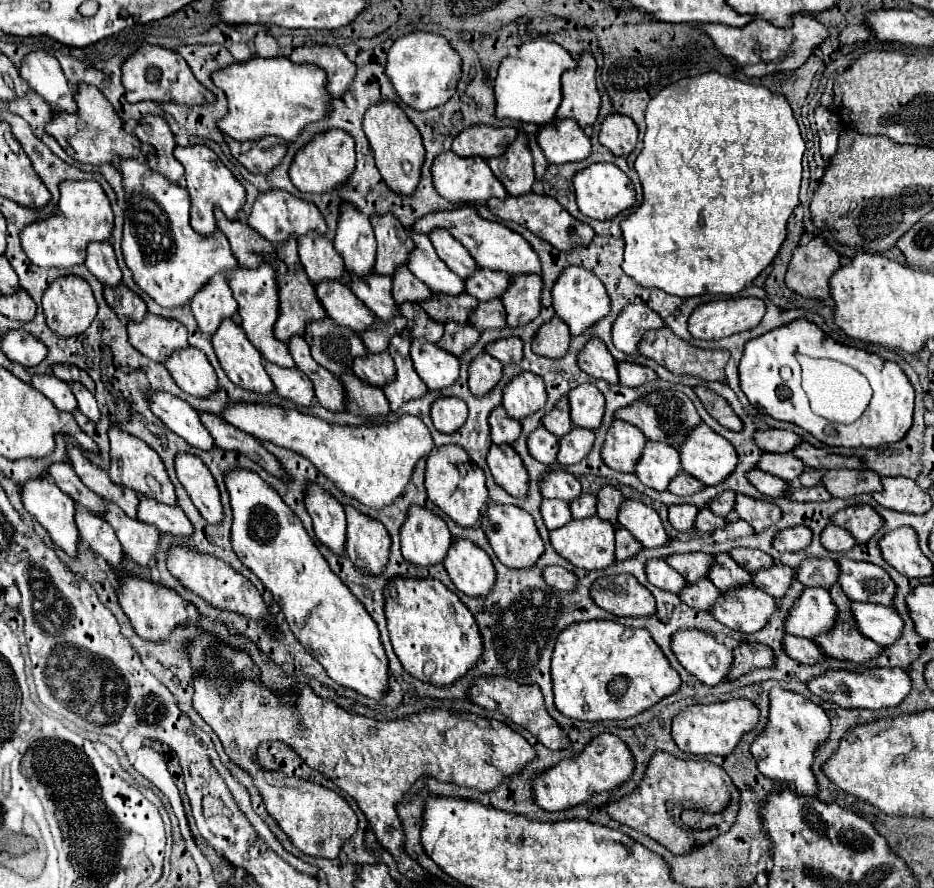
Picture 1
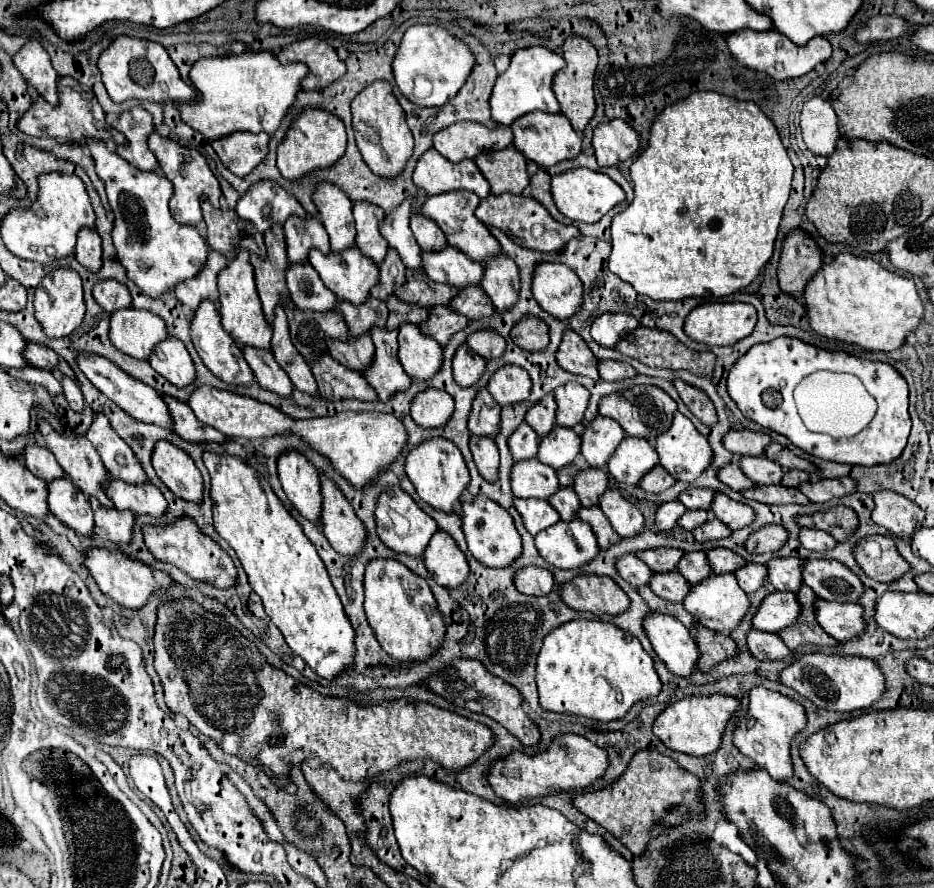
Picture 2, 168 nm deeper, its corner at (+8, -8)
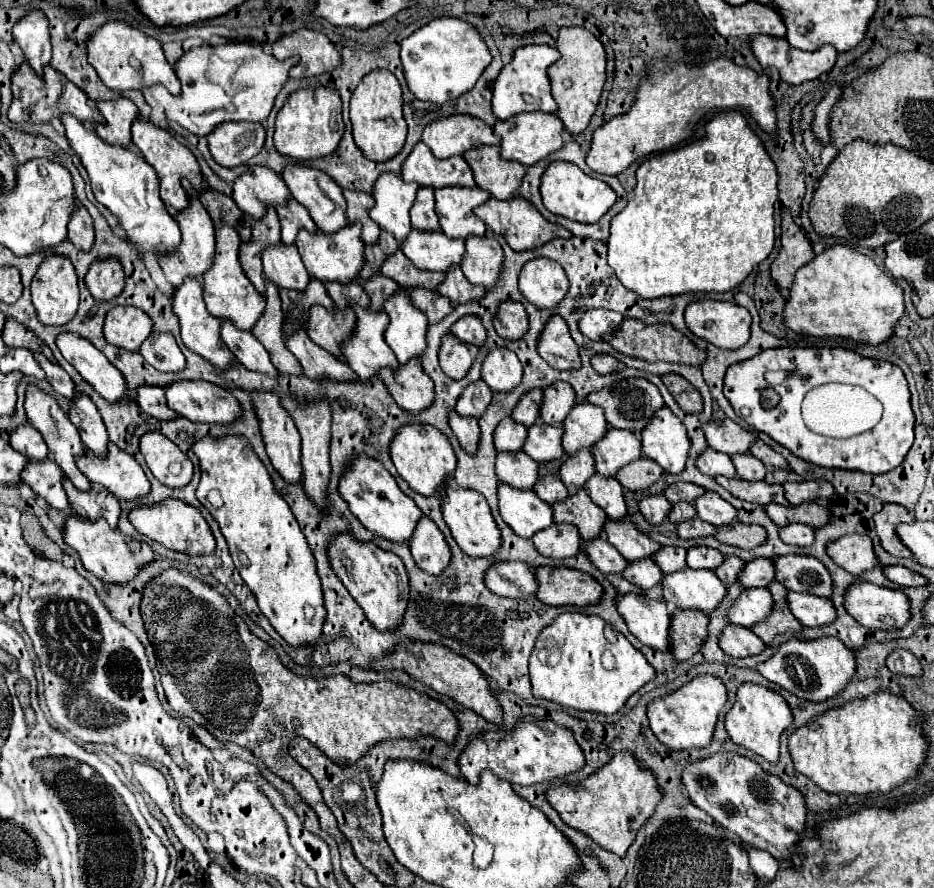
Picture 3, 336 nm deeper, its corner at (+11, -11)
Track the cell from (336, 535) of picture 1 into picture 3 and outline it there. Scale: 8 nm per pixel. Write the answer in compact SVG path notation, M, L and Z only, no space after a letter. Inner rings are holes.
M254 391L252 393L252 405L256 409L256 417L260 419L260 433L266 445L266 453L274 465L274 469L286 479L286 481L300 481L302 479L302 465L300 465L300 435L294 425L294 419L288 415L288 411L280 405L280 399L272 391Z

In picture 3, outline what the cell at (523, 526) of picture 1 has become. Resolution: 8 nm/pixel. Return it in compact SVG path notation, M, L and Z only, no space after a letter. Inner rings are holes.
M446 485L446 497L442 499L442 515L446 525L452 531L452 537L456 539L458 547L470 555L470 557L488 557L492 553L498 551L500 547L500 529L494 523L494 517L490 513L490 507L486 503L486 499L472 491L472 489L452 489Z

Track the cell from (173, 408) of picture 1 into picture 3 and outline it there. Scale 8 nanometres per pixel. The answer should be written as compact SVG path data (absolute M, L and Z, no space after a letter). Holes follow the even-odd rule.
M60 333L56 337L56 345L64 359L72 363L72 367L106 399L120 401L126 395L122 373L100 353L88 339L76 333Z

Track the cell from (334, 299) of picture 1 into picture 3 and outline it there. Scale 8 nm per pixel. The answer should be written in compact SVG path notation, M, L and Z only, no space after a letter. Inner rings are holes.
M272 245L262 251L264 277L272 279L278 287L284 289L306 289L310 277L300 261L296 245Z

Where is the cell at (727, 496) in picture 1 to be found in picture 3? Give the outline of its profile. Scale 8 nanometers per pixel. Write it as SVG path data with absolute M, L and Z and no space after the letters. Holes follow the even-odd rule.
M684 481L666 485L666 489L664 489L664 495L670 503L678 503L678 501L692 503L696 497L700 497L700 493L704 493L704 489L700 485L692 485L692 483L684 483Z

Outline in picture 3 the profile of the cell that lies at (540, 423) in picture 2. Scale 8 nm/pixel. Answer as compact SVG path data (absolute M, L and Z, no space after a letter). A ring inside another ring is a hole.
M530 389L520 397L516 407L512 409L512 419L526 427L534 425L540 413L540 401L542 401L542 389Z

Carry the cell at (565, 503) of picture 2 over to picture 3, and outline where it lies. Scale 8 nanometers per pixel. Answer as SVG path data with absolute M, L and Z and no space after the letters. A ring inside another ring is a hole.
M540 477L534 485L534 491L538 493L538 497L546 503L554 503L560 501L564 497L568 497L568 491L564 487L564 483L558 477Z

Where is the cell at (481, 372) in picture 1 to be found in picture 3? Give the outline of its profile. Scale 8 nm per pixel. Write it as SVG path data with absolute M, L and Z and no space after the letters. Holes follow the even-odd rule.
M448 333L448 337L442 337L440 343L440 367L448 377L460 379L468 373L476 353L478 353L476 345L464 343L456 335Z

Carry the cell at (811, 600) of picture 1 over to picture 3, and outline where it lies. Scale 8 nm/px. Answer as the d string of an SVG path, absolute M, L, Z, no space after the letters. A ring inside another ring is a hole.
M744 589L728 609L728 621L752 627L756 621L762 621L770 609L772 597L766 593L766 589Z

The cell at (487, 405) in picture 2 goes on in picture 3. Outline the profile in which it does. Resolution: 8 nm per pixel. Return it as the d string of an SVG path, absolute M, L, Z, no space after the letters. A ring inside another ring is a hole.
M480 379L476 383L470 383L464 389L460 399L456 401L456 411L466 417L480 417L480 413L484 413L484 409L490 405L490 401L492 401L492 391Z

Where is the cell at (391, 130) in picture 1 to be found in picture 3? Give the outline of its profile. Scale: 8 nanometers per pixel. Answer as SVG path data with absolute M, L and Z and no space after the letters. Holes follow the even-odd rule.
M388 69L370 71L352 93L350 101L350 119L354 127L354 141L372 161L392 159L406 141L406 121L402 117L402 91L396 75Z

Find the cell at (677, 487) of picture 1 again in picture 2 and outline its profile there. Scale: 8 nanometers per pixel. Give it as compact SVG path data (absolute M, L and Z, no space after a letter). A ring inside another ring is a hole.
M657 466L655 470L651 470L651 474L647 474L647 478L643 478L643 490L645 492L665 492L667 488L671 488L675 484L675 478L671 474L667 474L667 470L663 470L663 466Z

